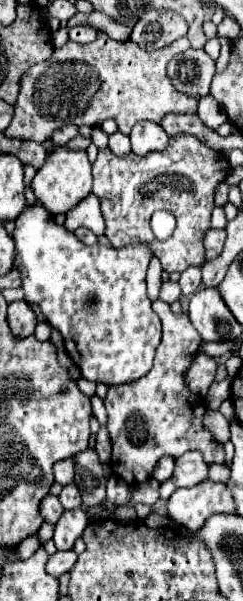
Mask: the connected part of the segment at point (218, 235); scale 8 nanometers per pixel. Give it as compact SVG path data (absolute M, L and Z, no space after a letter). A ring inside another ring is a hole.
M209 229L205 233L203 245L205 245L205 255L207 259L215 259L221 249L223 249L223 241L225 241L225 231L223 229Z

